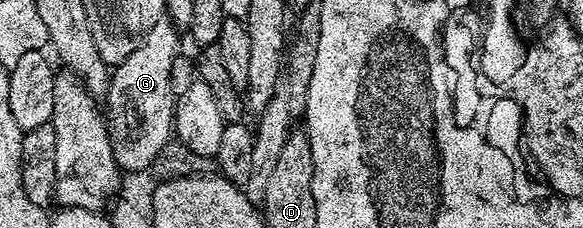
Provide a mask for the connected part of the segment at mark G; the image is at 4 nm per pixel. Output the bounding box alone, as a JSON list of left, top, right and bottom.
[103,19,179,174]

